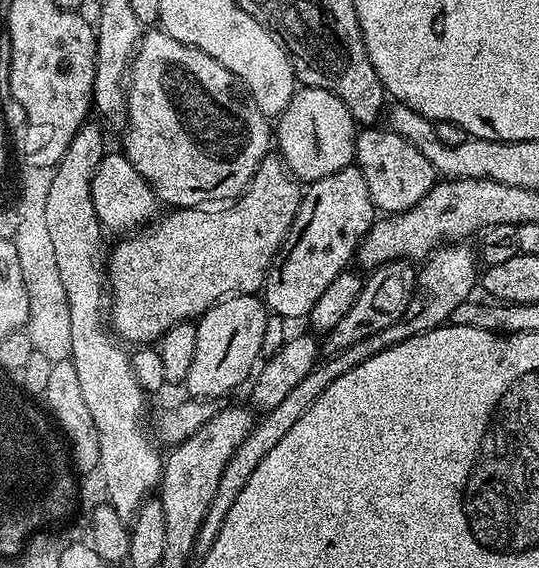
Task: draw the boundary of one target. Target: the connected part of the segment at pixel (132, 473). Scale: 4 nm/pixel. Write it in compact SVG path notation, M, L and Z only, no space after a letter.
M93 121L83 123L76 137L72 137L72 145L68 145L64 157L53 168L52 185L45 202L45 223L48 224L49 239L53 244L53 252L56 253L60 282L64 285L71 317L72 345L69 358L76 365L76 378L80 380L84 402L88 405L88 413L92 413L92 421L96 421L96 433L100 437L98 471L106 486L105 498L119 516L129 521L138 514L139 507L151 498L153 491L150 490L153 487L155 490L161 484L164 459L161 454L158 456L158 451L154 448L155 440L146 436L146 427L142 424L142 418L146 415L147 392L142 390L136 377L132 377L130 355L125 351L127 348L111 334L104 322L104 304L108 299L108 243L106 247L102 240L104 228L96 217L96 209L92 209L90 193L92 173L103 154L101 129Z

